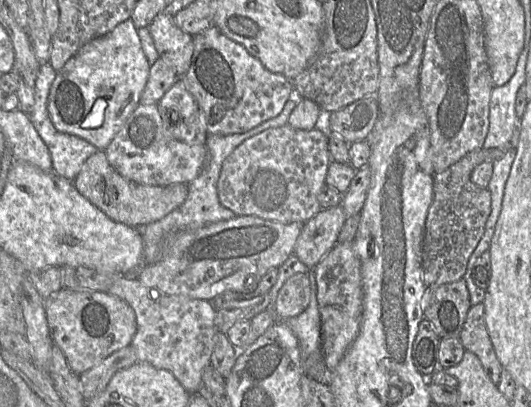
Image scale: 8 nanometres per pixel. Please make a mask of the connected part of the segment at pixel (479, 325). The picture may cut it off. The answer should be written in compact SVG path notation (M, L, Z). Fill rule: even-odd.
M484 302L470 307L459 338L464 349L479 358L485 373L497 386L502 365L496 356L487 331Z

